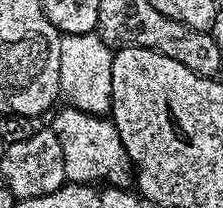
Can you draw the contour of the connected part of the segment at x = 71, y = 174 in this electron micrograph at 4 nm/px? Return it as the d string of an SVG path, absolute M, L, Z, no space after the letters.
M58 108L52 114L51 128L55 139L59 139L59 147L63 147L66 182L104 183L114 189L129 189L135 181L135 170L127 155L127 147L123 147L123 139L119 139L119 131L112 120L105 115L64 108Z

